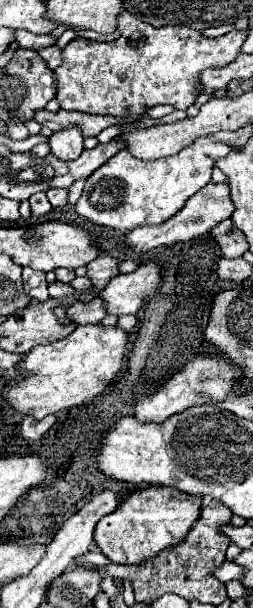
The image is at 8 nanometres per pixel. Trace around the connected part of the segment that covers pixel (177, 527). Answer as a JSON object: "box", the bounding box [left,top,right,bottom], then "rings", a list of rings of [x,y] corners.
{"box":[95,487,201,565],"rings":[[[147,487],[141,491],[133,491],[127,499],[123,499],[123,503],[111,515],[105,515],[97,523],[95,543],[101,549],[101,553],[107,559],[111,559],[113,563],[139,565],[139,563],[155,557],[163,549],[171,549],[175,545],[179,545],[179,541],[183,541],[183,537],[187,537],[187,533],[193,529],[195,521],[199,519],[199,513],[201,513],[201,499],[195,495],[179,493],[177,489],[171,489],[171,487]]]}

